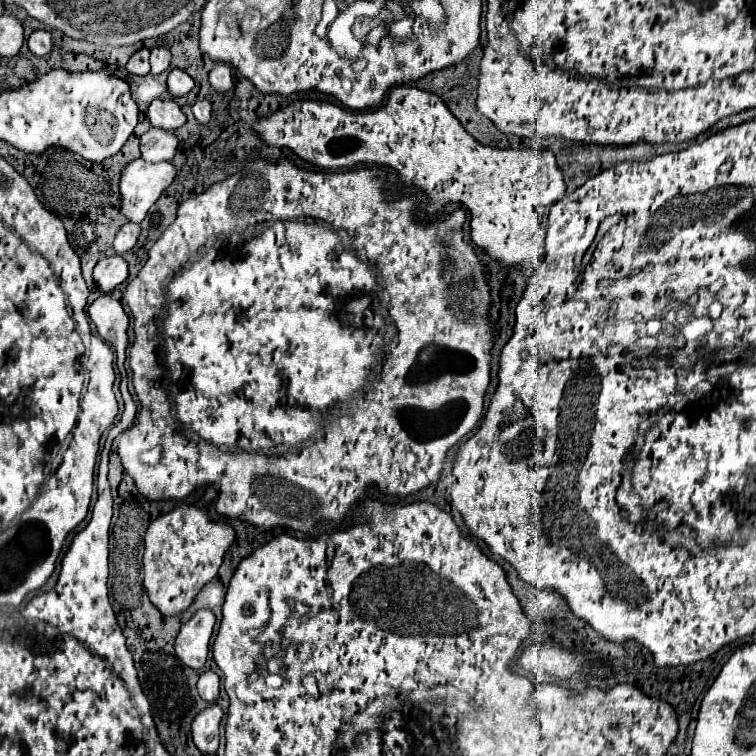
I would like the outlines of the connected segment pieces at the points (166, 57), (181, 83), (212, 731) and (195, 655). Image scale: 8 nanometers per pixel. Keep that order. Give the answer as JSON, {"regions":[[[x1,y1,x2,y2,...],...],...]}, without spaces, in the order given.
{"regions":[[[153,47,151,49,151,73,153,75,159,75,159,73,167,71,169,61,171,61,171,53,165,47]],[[173,69,169,73,167,87,169,87,169,93,173,97,183,97,183,95,187,95,193,89,193,79,183,69]],[[211,705,195,715,191,723,193,743,203,755,215,755,219,747,219,721,223,711,219,705]],[[209,609,197,611,179,631,175,653,191,669,203,669,209,655,209,641,215,627,215,615]]]}

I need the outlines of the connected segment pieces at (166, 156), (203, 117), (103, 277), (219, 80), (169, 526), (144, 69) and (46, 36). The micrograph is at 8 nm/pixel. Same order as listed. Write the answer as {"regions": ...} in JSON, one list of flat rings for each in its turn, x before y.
{"regions":[[[149,129,145,135,141,135,141,157,149,163,159,161,171,161,177,151,177,137,163,129]],[[207,99,195,101,195,105,191,109,193,109,193,115,199,123,207,123,211,119,211,103]],[[119,255,103,257,93,269,93,279,97,289,101,289,103,293,113,291,127,279,127,261]],[[217,63,209,73,209,83,217,93,227,93,233,87,231,67,227,63]],[[199,503,180,505,155,519,147,529,143,553,143,587,149,601,167,617,183,613,195,601,203,585,217,575,233,539,233,529,225,523,209,521,207,511]],[[139,49,127,63,127,71,133,75,147,75,149,73,149,49]],[[33,31,27,39,27,45,29,45,33,55,45,57,53,51,53,37,49,31]]]}

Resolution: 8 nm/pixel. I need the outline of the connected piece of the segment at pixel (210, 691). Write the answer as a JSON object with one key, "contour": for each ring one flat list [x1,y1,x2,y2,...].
{"contour":[[203,671,199,681,197,681,197,689,201,699,205,699,207,703,215,703,219,697,219,687,221,687,221,679,217,673,213,671]]}

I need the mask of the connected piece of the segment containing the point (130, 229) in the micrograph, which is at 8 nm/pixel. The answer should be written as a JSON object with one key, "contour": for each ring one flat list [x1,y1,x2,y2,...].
{"contour":[[129,221,119,229,119,233,117,233,115,241,113,241,113,249,117,253,125,253,125,251,133,249,133,245,137,243,137,237,139,237,139,225]]}

